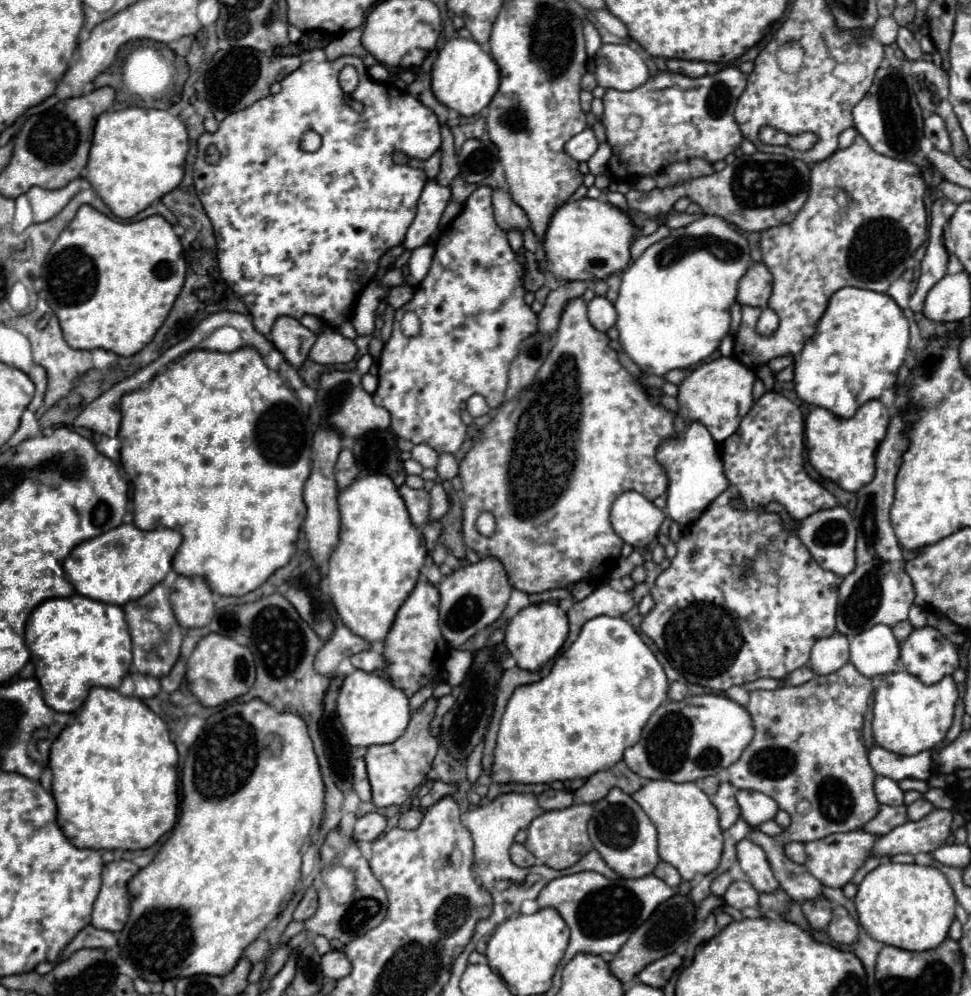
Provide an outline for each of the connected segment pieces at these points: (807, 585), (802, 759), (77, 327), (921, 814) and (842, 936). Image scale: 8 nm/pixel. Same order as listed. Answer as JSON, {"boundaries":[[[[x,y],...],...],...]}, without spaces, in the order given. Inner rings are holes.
{"boundaries":[[[[765,392],[755,404],[753,404],[753,408],[749,410],[749,414],[741,420],[741,424],[739,424],[739,428],[737,428],[737,432],[733,434],[733,436],[729,436],[725,442],[723,442],[723,462],[725,462],[725,474],[727,474],[727,478],[729,478],[729,488],[719,496],[719,498],[715,498],[711,504],[709,504],[709,508],[703,512],[703,516],[699,516],[693,524],[691,524],[691,528],[681,536],[681,540],[677,542],[677,556],[671,560],[671,568],[669,570],[665,570],[665,572],[661,572],[661,576],[655,580],[655,586],[651,588],[651,596],[653,596],[653,600],[655,600],[655,608],[649,612],[649,614],[645,614],[643,616],[643,622],[641,622],[641,630],[657,644],[657,648],[667,656],[667,660],[671,662],[671,666],[687,680],[687,682],[691,682],[691,684],[699,684],[699,686],[705,686],[705,688],[711,688],[711,690],[715,690],[715,692],[727,692],[731,686],[741,686],[741,684],[745,684],[745,682],[751,682],[751,680],[757,680],[757,678],[777,678],[777,680],[783,680],[787,674],[791,674],[793,670],[797,670],[797,668],[801,668],[801,666],[805,666],[807,662],[809,662],[809,654],[811,654],[811,648],[813,648],[813,644],[815,644],[815,640],[817,638],[827,638],[827,636],[833,636],[835,634],[835,612],[837,612],[837,596],[839,596],[839,584],[841,584],[841,578],[837,576],[837,574],[833,574],[833,572],[827,572],[827,570],[823,570],[815,560],[813,560],[813,556],[809,554],[809,550],[803,546],[803,542],[795,536],[795,532],[787,532],[785,528],[783,528],[783,520],[779,518],[779,514],[771,514],[771,512],[767,512],[765,510],[765,506],[769,504],[769,502],[779,502],[779,504],[783,504],[785,508],[787,508],[787,514],[793,518],[793,520],[803,520],[803,518],[807,518],[807,516],[811,516],[811,514],[815,514],[815,512],[819,512],[819,510],[827,510],[827,508],[835,508],[837,506],[837,500],[835,500],[835,496],[831,494],[831,492],[827,492],[819,482],[815,482],[815,480],[811,480],[809,476],[807,476],[807,472],[803,470],[803,414],[801,414],[801,410],[791,402],[791,400],[787,400],[783,394],[777,394],[777,392]],[[733,498],[741,498],[743,500],[743,504],[745,504],[745,508],[743,510],[739,510],[739,508],[735,508],[733,504],[731,504],[731,500]],[[691,552],[697,552],[695,556],[691,556]],[[691,604],[715,604],[715,606],[729,606],[729,610],[733,610],[735,612],[735,616],[739,616],[742,621],[741,626],[741,634],[743,636],[747,636],[745,638],[745,646],[721,646],[721,640],[717,642],[717,640],[673,640],[675,636],[673,636],[673,630],[677,628],[677,630],[681,630],[683,626],[683,610],[687,608],[687,606],[691,606]]],[[[851,662],[833,674],[813,676],[801,686],[751,692],[747,712],[751,714],[755,736],[741,758],[727,768],[729,782],[739,790],[757,790],[771,796],[791,816],[791,826],[779,836],[767,836],[759,828],[751,828],[749,840],[763,848],[775,878],[795,902],[817,900],[823,886],[805,866],[785,856],[785,844],[859,830],[879,810],[873,792],[875,772],[869,766],[861,734],[873,692],[871,678],[863,676]],[[799,800],[811,804],[809,812],[797,810]]],[[[81,206],[77,216],[73,218],[73,222],[61,232],[61,236],[55,240],[55,244],[51,246],[49,254],[47,254],[47,262],[45,262],[45,282],[47,282],[47,288],[49,288],[49,296],[47,296],[47,302],[49,306],[53,308],[53,312],[57,314],[59,318],[59,324],[61,324],[61,330],[63,330],[63,338],[65,342],[71,346],[71,348],[77,348],[77,350],[93,350],[93,348],[103,348],[103,350],[111,350],[119,356],[133,356],[137,354],[143,346],[147,346],[151,342],[151,338],[155,336],[155,332],[161,328],[161,324],[165,322],[177,294],[181,292],[183,288],[183,280],[185,280],[185,260],[183,260],[183,248],[181,248],[181,240],[179,236],[175,234],[173,226],[163,218],[163,216],[149,216],[145,220],[139,220],[139,222],[117,222],[101,212],[97,212],[95,208],[91,206]]],[[[917,800],[917,802],[913,802],[913,804],[907,806],[907,818],[909,818],[909,820],[921,820],[921,818],[925,818],[933,808],[935,808],[935,806],[933,806],[931,802],[927,802],[927,800]]],[[[835,908],[833,910],[833,920],[827,926],[827,934],[837,942],[837,944],[853,944],[857,940],[859,926],[857,922],[847,914],[845,908]]]]}

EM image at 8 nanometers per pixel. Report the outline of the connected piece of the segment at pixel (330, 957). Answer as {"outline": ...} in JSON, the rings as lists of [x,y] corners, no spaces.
{"outline":[[[331,950],[321,958],[321,970],[325,978],[339,980],[351,972],[351,962],[341,950]]]}

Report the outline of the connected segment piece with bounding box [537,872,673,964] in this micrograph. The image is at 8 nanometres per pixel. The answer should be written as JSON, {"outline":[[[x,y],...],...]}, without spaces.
{"outline":[[[579,872],[551,880],[537,896],[539,908],[555,908],[571,930],[569,946],[565,950],[565,958],[561,964],[567,964],[575,954],[589,952],[589,954],[615,954],[619,948],[629,940],[631,932],[643,924],[651,912],[673,896],[673,890],[659,880],[657,876],[643,876],[643,878],[621,878],[619,880],[605,878],[599,872]]]}

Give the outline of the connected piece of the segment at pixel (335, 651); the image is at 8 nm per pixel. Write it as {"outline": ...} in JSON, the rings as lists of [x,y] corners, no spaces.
{"outline":[[[337,626],[335,632],[331,634],[331,638],[325,640],[323,648],[315,656],[315,670],[319,674],[331,678],[343,658],[349,658],[367,648],[369,648],[369,644],[363,638],[355,636],[347,626]]]}

